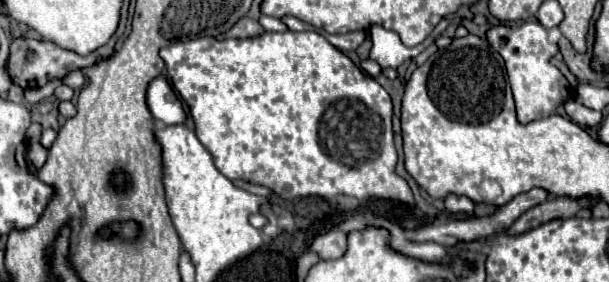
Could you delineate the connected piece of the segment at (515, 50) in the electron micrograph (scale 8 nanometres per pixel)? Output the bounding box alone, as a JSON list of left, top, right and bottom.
[488,23,574,123]

